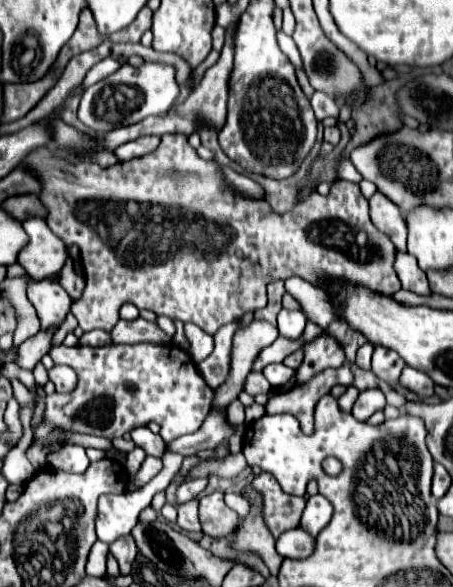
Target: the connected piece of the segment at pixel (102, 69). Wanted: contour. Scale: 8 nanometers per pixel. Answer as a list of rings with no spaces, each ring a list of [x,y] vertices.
[[[105,57],[103,61],[99,61],[97,65],[93,65],[93,67],[87,71],[85,79],[81,81],[81,87],[87,89],[87,87],[91,87],[93,83],[97,83],[97,81],[109,77],[109,75],[115,73],[117,69],[119,69],[119,61],[115,61],[115,59],[111,59],[111,57]]]

